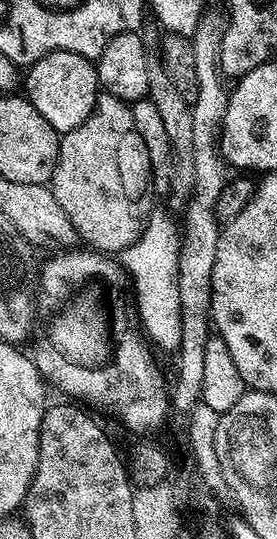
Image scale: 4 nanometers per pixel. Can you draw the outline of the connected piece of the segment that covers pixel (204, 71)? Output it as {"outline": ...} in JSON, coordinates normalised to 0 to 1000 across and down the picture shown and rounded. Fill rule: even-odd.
{"outline":[[[740,50],[740,69],[726,69],[726,91],[697,91],[697,106],[726,106],[726,113],[697,113],[697,139],[704,145],[704,174],[711,182],[693,182],[690,200],[697,204],[697,226],[704,228],[704,347],[697,349],[697,364],[679,375],[675,390],[682,388],[682,434],[664,434],[661,440],[661,475],[650,479],[650,505],[643,519],[643,544],[646,544],[646,570],[657,571],[657,633],[646,642],[646,657],[653,655],[639,670],[639,716],[617,722],[617,759],[621,764],[657,766],[657,770],[679,770],[697,757],[708,755],[711,748],[726,744],[726,727],[733,725],[733,649],[747,644],[747,629],[762,622],[762,571],[755,562],[769,553],[769,527],[762,525],[762,503],[776,495],[776,466],[791,458],[791,443],[798,442],[801,419],[791,416],[791,404],[783,399],[783,371],[791,362],[805,354],[812,338],[830,334],[834,321],[819,312],[819,301],[798,288],[791,275],[791,249],[805,237],[805,226],[812,221],[812,208],[819,206],[819,191],[827,189],[827,173],[819,171],[816,152],[805,148],[801,137],[791,135],[780,143],[769,143],[769,76],[755,76],[755,50]]]}

